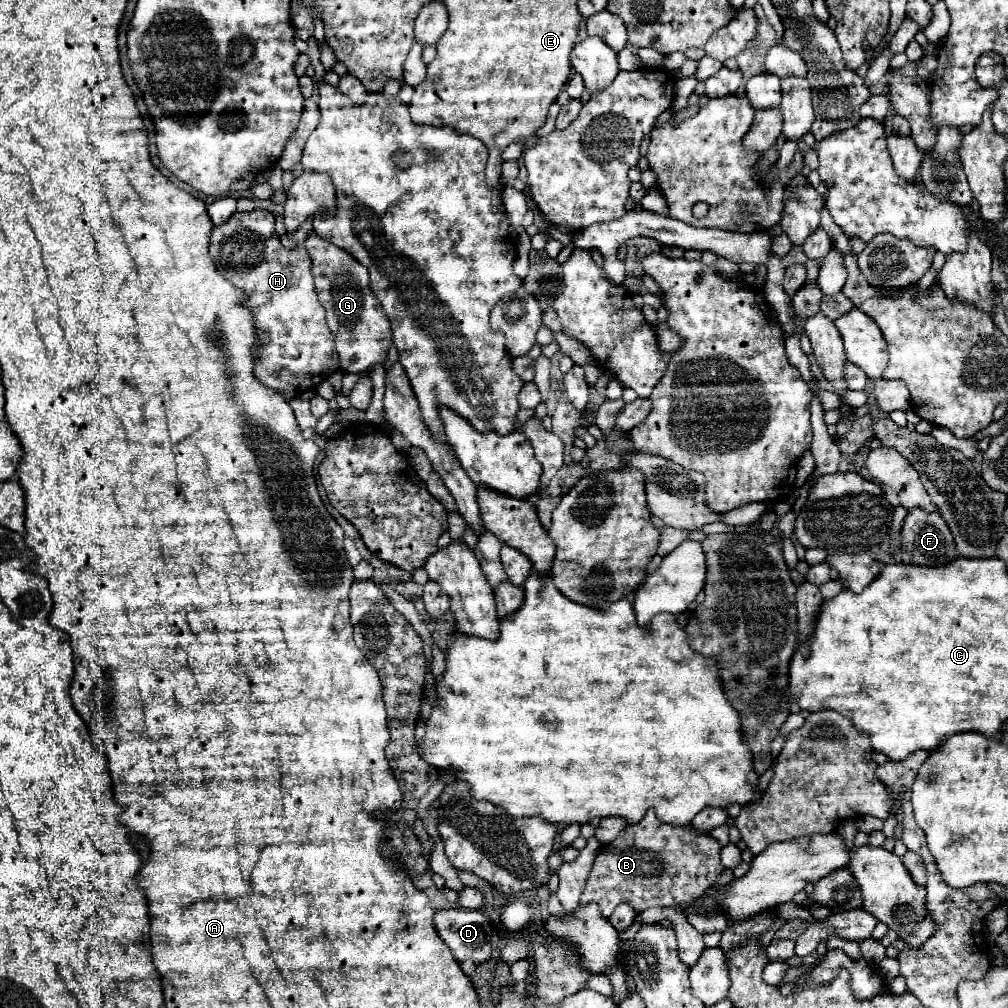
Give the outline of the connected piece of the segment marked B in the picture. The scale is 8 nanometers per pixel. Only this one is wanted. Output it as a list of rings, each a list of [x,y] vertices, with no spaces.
[[[647,811],[639,823],[625,827],[615,843],[601,845],[579,903],[599,903],[605,917],[619,903],[629,903],[637,913],[649,907],[689,907],[717,883],[723,871],[719,853],[717,839],[663,823],[655,811]]]

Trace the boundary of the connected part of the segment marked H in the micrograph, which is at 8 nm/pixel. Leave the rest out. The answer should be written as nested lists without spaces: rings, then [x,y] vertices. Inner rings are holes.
[[[253,209],[249,213],[235,213],[231,219],[227,219],[227,223],[213,227],[209,255],[215,261],[219,273],[249,295],[247,305],[255,313],[255,325],[259,333],[259,361],[255,365],[255,375],[265,387],[275,389],[283,395],[285,401],[289,401],[299,393],[317,387],[339,369],[339,355],[335,351],[333,333],[325,323],[325,307],[319,303],[313,285],[311,259],[303,247],[297,251],[287,251],[281,247],[279,235],[275,231],[275,215],[271,211]]]

